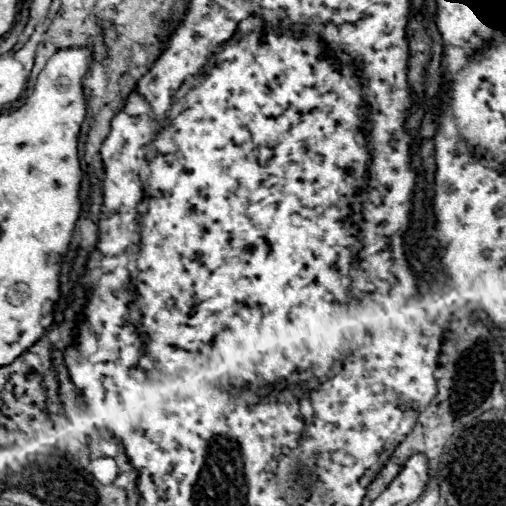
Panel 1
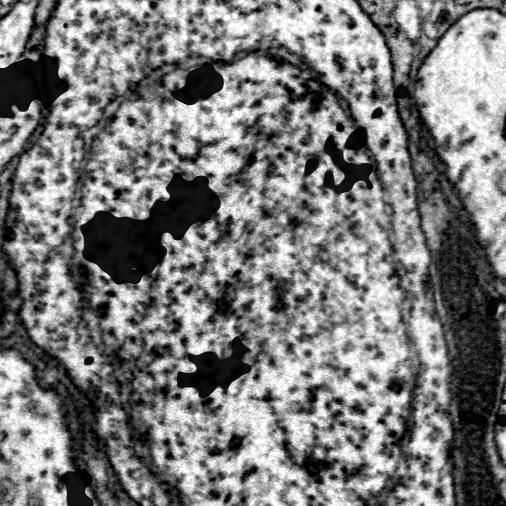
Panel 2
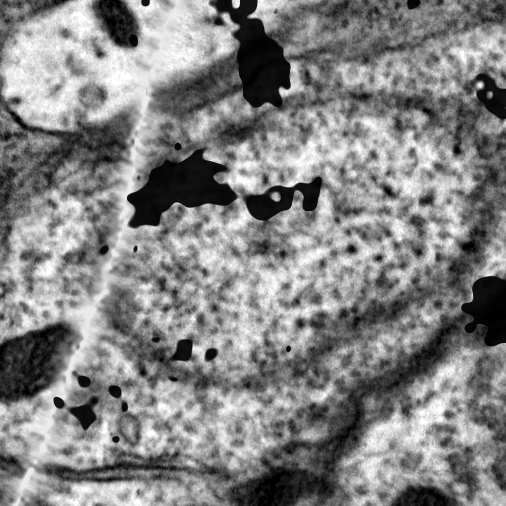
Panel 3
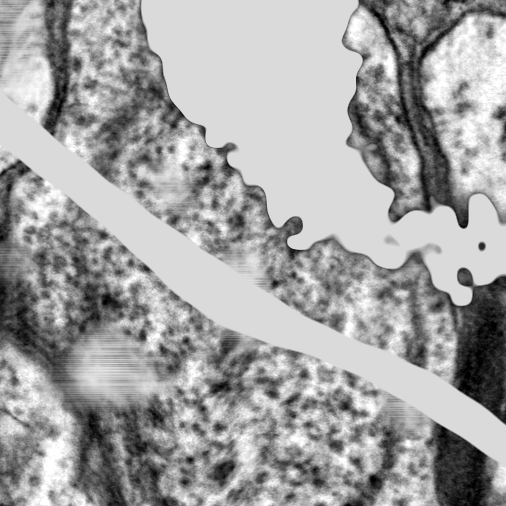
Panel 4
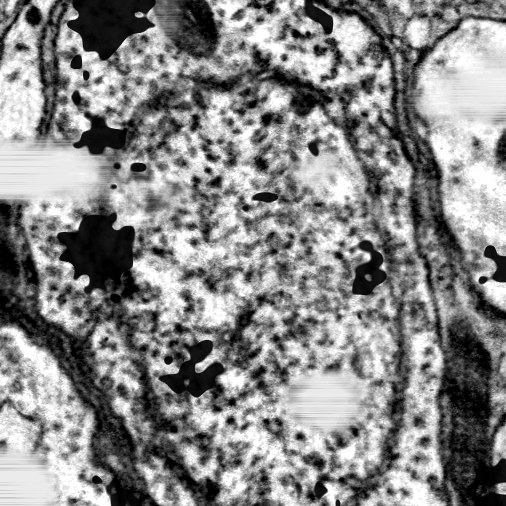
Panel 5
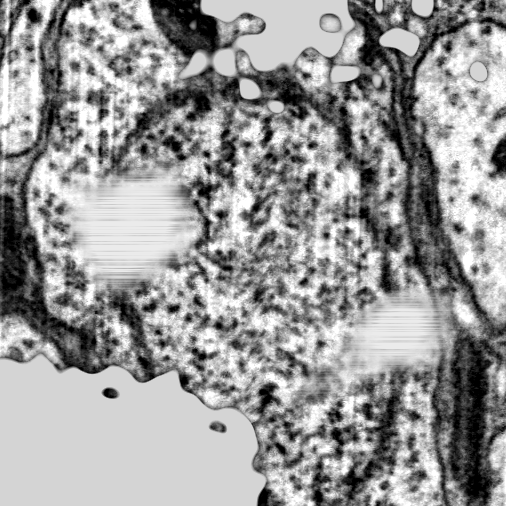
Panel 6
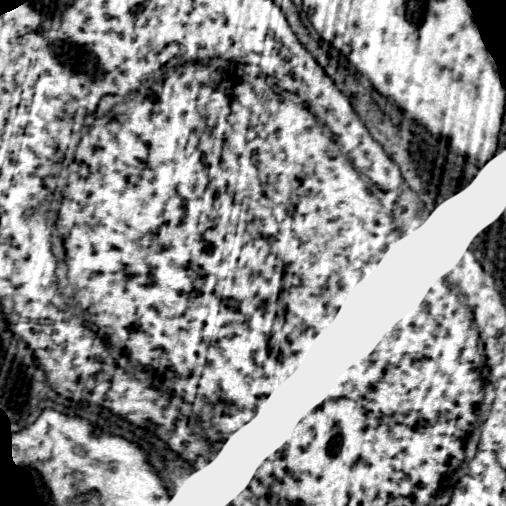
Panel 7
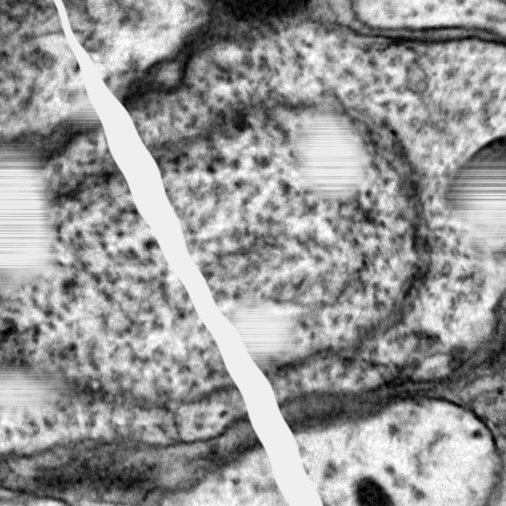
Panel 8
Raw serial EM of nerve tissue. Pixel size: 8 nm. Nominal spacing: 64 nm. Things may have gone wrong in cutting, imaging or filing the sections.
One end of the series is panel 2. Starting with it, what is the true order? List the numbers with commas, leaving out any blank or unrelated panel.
2, 7, 4, 5, 6, 8, 3, 1

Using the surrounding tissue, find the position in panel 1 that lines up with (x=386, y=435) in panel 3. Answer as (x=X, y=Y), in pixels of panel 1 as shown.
(x=473, y=256)

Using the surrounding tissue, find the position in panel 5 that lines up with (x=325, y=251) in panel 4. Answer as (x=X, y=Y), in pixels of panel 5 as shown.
(x=312, y=270)

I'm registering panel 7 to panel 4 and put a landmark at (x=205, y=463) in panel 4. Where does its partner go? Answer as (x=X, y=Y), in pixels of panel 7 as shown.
(x=318, y=446)

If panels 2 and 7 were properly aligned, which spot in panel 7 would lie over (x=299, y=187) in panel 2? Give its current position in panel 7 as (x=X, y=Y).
(x=252, y=162)

